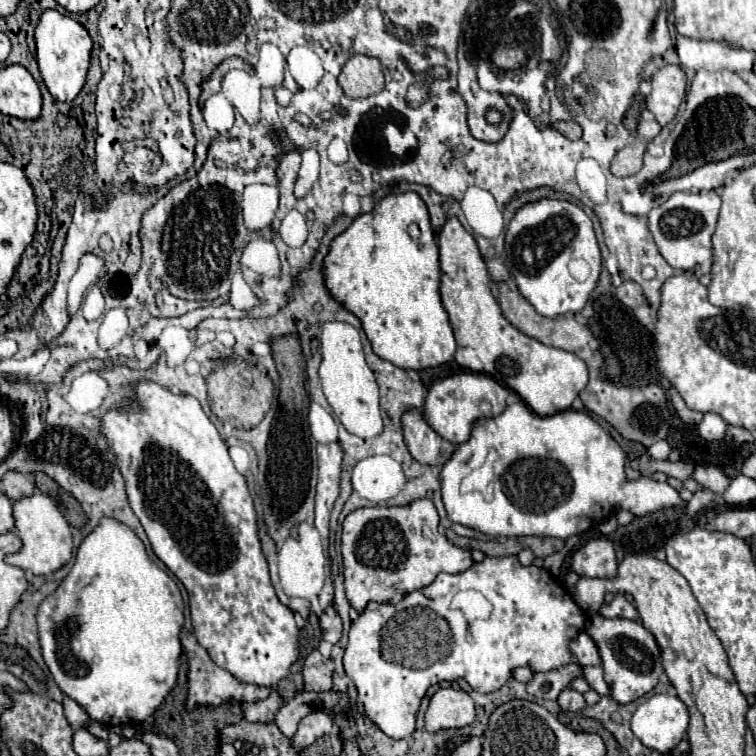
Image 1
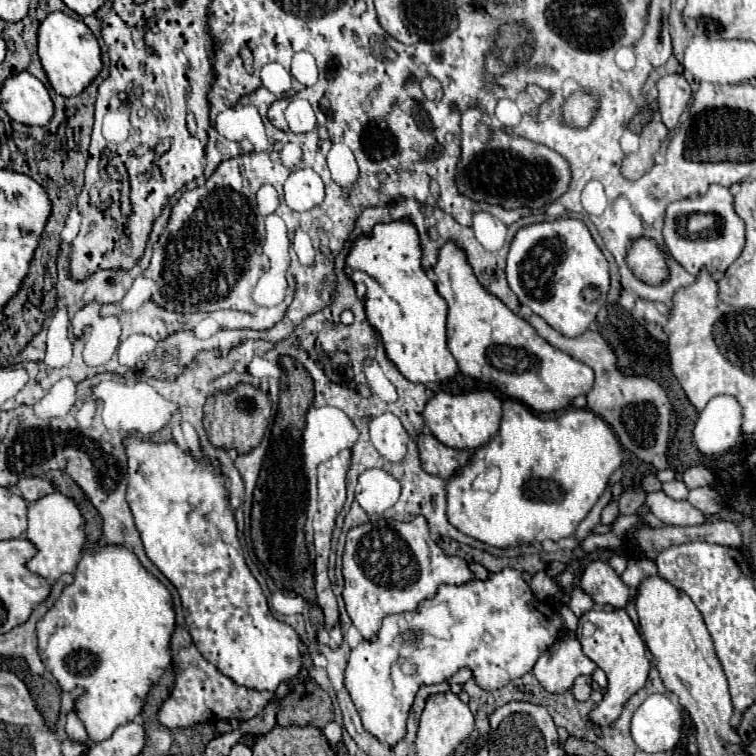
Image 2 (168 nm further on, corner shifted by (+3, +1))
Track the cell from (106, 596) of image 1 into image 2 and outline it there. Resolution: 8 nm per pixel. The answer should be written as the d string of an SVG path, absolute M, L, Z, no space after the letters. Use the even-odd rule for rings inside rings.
M105 544L93 552L85 552L73 576L73 584L63 588L57 602L37 622L39 656L63 692L73 692L75 688L83 690L83 694L75 698L75 714L85 724L89 738L101 742L107 740L117 726L141 714L149 690L171 664L171 634L175 630L173 596L145 570L145 566L141 566L141 562L137 562L133 550L125 550L125 546L117 544Z

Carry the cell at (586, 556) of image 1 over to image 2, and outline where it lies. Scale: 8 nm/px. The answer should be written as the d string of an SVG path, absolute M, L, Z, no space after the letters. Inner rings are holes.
M593 560L581 574L581 588L595 600L595 604L609 604L625 608L629 600L629 586L605 560Z

